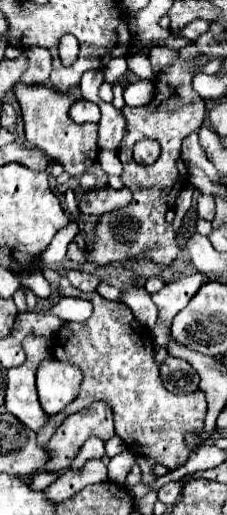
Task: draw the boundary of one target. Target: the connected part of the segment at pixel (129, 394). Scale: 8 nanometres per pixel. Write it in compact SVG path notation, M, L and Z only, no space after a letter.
M66 278L60 280L58 288L62 296L92 300L94 312L86 322L64 322L64 328L54 336L54 356L58 360L68 360L80 366L84 380L80 386L80 394L70 404L70 408L64 408L64 412L50 416L48 424L40 428L40 444L46 444L52 438L54 430L62 424L62 420L68 414L86 408L90 402L106 400L114 412L116 434L126 442L128 448L138 448L138 454L150 456L170 470L186 464L192 450L184 446L184 434L194 430L198 432L204 424L204 392L198 390L186 396L176 396L162 386L160 370L154 364L154 346L150 330L132 316L126 304L108 302L96 292L80 292L72 288Z

